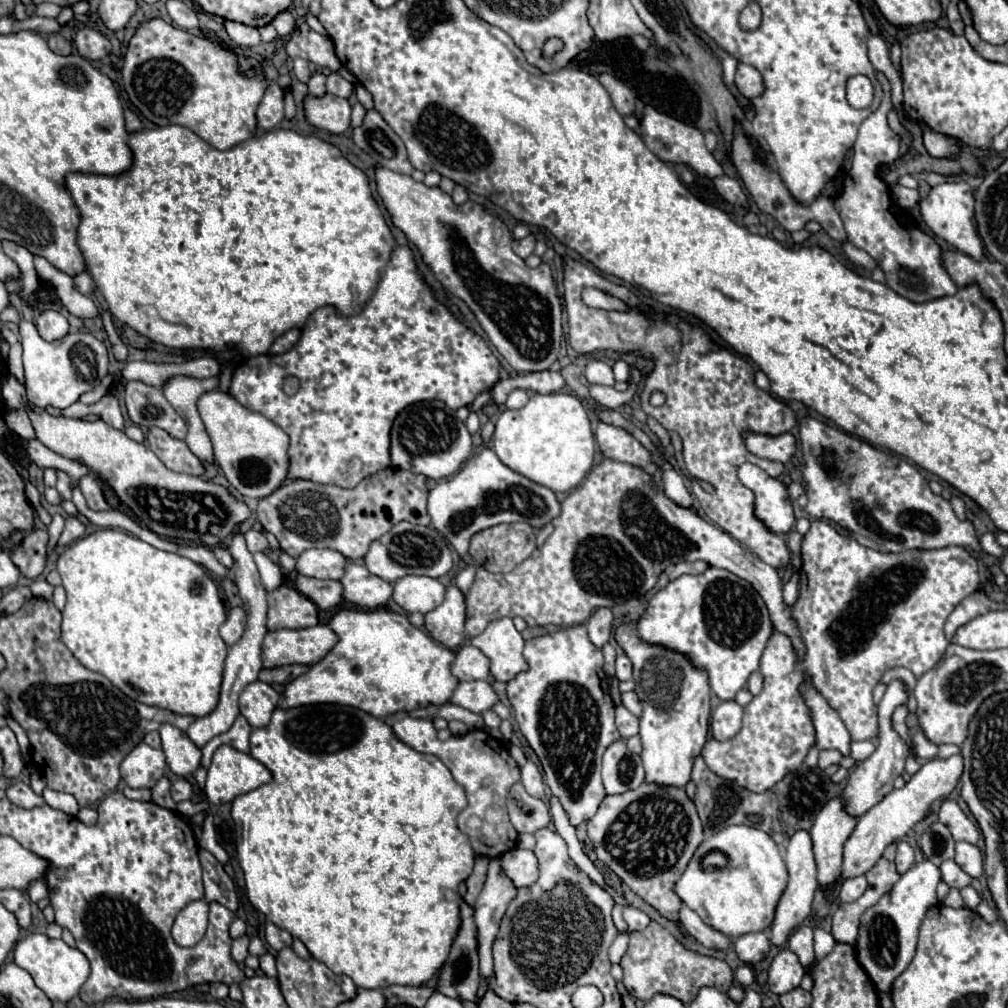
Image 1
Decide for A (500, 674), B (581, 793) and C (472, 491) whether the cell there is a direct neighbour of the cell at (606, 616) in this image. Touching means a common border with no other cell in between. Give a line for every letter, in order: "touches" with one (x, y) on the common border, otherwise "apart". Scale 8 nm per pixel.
A: apart
B: touches (590, 639)
C: apart

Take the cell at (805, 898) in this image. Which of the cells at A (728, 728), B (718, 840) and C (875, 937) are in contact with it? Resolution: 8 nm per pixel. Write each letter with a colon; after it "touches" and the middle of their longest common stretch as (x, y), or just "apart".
A: apart
B: touches (783, 890)
C: apart

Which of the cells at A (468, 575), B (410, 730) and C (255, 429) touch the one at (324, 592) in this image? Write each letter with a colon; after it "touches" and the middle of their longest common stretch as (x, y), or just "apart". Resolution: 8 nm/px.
A: apart
B: apart
C: apart

